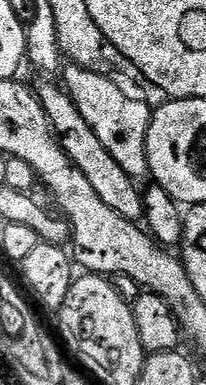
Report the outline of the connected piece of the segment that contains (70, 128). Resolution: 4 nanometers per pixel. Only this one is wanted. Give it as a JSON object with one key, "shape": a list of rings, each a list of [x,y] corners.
{"shape":[[[43,84],[37,88],[37,95],[46,110],[47,117],[51,119],[52,127],[61,137],[63,149],[87,175],[89,182],[93,182],[93,188],[101,194],[101,200],[107,206],[117,210],[117,214],[121,214],[127,220],[142,221],[145,216],[143,192],[131,181],[132,173],[119,163],[117,157],[101,142],[101,138],[97,138],[97,134],[93,132],[89,122],[85,122],[85,118],[81,118],[70,95],[60,85],[59,88],[55,84]]]}

